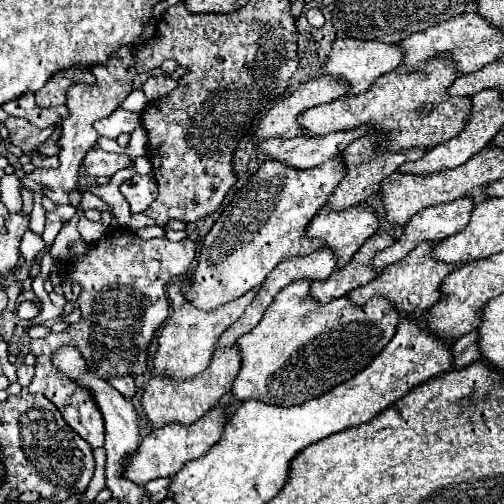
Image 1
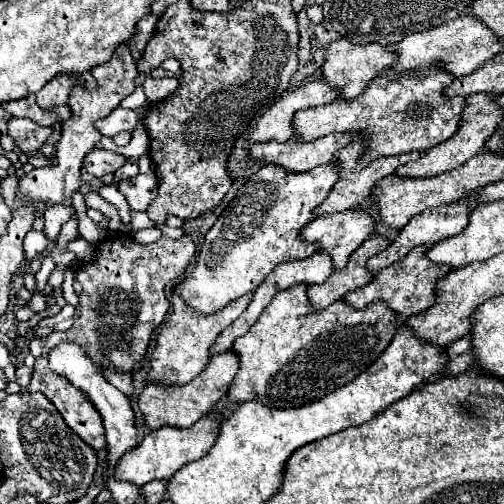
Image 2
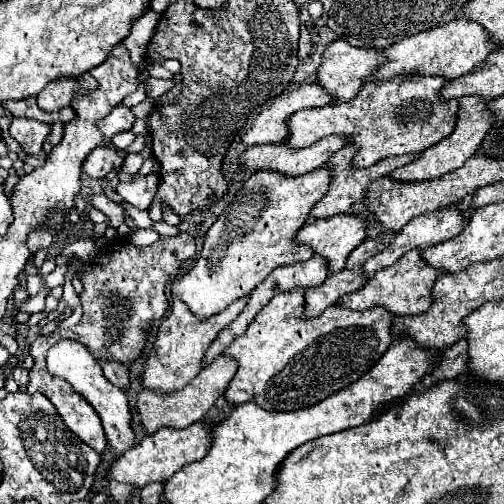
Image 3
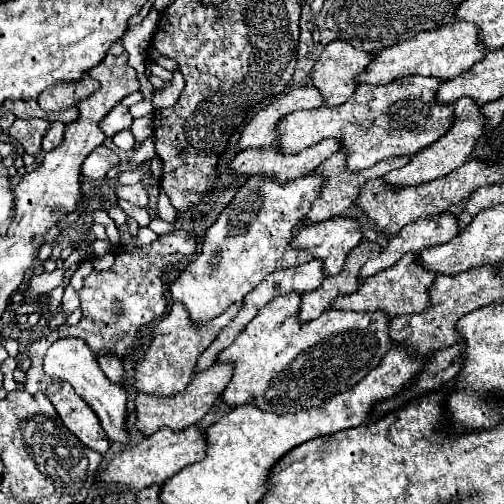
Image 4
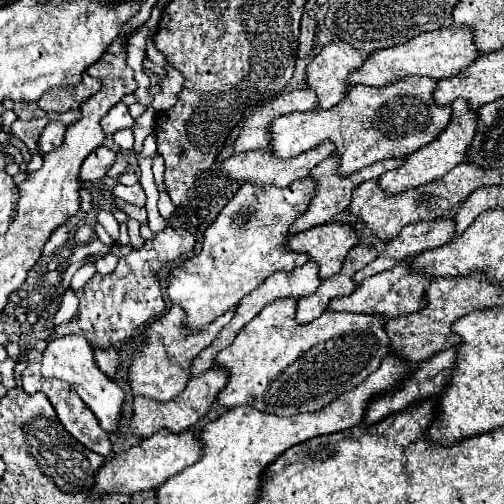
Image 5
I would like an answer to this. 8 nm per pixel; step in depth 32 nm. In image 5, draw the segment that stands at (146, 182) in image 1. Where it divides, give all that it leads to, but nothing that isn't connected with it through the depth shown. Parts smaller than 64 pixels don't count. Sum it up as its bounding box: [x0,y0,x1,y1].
[114,182,146,208]

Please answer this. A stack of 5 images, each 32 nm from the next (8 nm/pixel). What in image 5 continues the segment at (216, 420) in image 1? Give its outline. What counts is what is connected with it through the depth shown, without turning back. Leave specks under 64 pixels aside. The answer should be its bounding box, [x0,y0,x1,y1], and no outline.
[94,428,202,494]

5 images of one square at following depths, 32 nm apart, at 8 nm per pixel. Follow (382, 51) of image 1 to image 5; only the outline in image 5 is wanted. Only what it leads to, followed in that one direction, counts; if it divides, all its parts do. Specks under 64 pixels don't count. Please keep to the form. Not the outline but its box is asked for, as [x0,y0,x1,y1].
[306,40,366,110]

